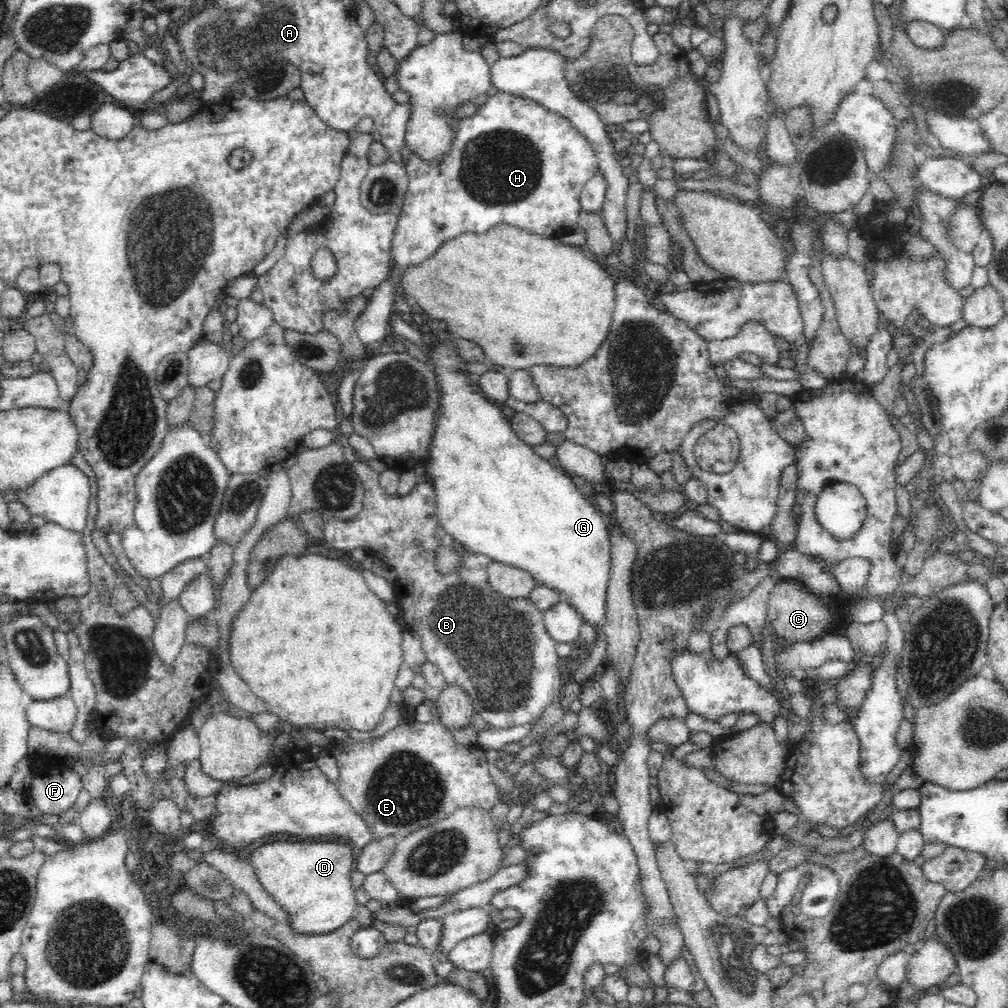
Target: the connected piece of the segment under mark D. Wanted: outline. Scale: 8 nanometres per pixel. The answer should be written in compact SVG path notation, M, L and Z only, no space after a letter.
M318 841L314 844L302 842L274 842L260 845L251 852L250 865L254 868L262 890L271 897L286 912L291 928L302 935L328 934L347 924L354 918L357 902L354 897L355 888L351 882L354 852L348 844L338 844L336 841Z

